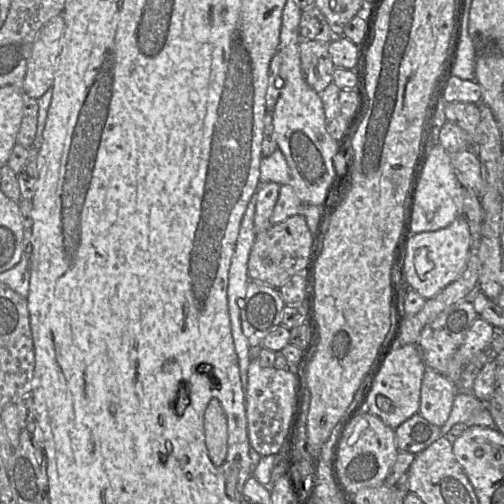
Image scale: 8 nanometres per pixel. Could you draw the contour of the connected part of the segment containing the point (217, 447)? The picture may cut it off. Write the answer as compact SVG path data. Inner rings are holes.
M215 398L204 414L204 433L209 458L215 466L222 465L227 454L228 428L226 415Z

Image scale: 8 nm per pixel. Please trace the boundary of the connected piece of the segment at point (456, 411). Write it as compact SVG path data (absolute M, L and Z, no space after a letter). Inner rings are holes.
M456 393L450 415L440 428L441 433L447 434L456 423L465 423L468 427L474 425L495 427L486 403L477 399L472 393Z

